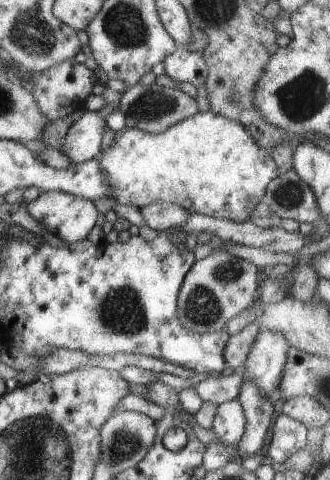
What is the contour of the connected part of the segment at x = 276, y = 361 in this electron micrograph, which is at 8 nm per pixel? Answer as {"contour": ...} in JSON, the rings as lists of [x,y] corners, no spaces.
{"contour":[[[260,329],[255,343],[249,347],[243,367],[247,381],[255,383],[259,391],[267,395],[275,405],[280,403],[279,385],[287,363],[287,349],[289,341],[279,331]]]}

